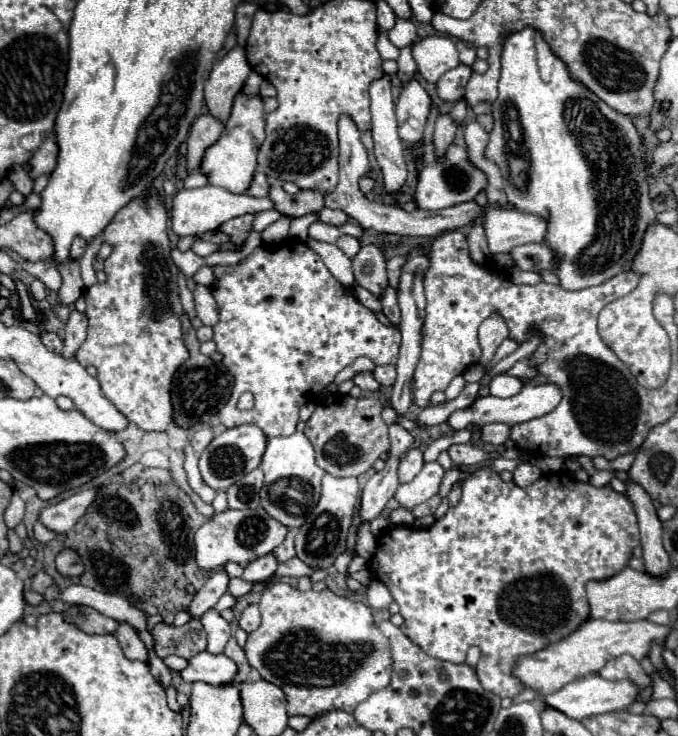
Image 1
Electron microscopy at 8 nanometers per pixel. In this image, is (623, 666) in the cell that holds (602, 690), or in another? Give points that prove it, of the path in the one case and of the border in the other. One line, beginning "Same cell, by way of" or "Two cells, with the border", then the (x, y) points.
Two cells, with the border (599, 673), (602, 679), (608, 681), (631, 681), (638, 688), (638, 699)

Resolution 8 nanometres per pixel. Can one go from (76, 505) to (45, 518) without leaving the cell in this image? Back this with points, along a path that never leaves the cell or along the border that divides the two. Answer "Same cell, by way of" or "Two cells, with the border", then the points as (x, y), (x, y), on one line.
Same cell, by way of (68, 520)

